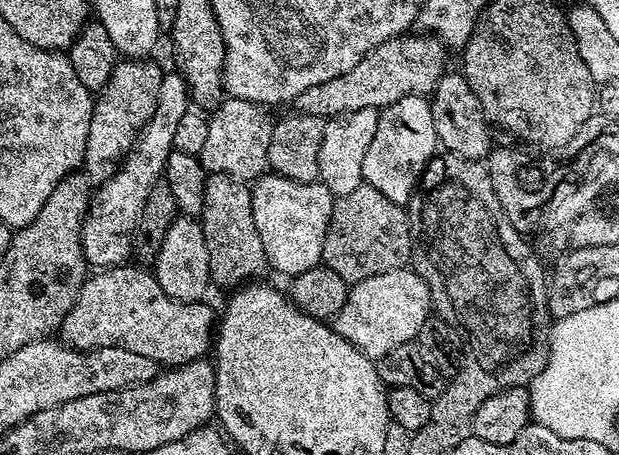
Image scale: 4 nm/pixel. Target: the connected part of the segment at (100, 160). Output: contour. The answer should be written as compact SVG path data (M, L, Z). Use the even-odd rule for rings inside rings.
M155 59L116 60L115 70L109 79L109 83L105 83L105 87L98 90L97 96L94 98L93 115L89 119L89 139L85 139L85 155L83 156L82 168L92 182L108 181L119 170L123 158L135 146L135 140L138 139L139 132L147 126L153 111L157 107L157 91L161 87L163 74L164 70L159 69Z

